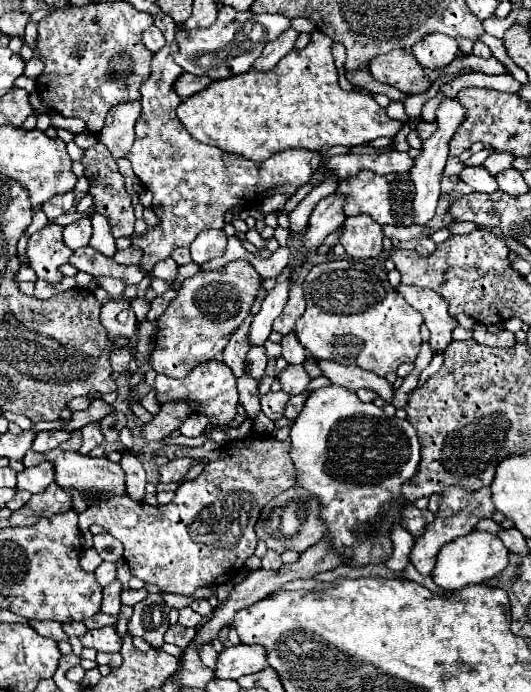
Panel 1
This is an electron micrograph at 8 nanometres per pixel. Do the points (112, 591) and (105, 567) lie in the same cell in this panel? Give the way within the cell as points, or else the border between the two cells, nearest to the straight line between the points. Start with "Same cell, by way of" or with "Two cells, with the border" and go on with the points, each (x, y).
Two cells, with the border (103, 589), (106, 586), (108, 586), (110, 582), (113, 582), (116, 579)

